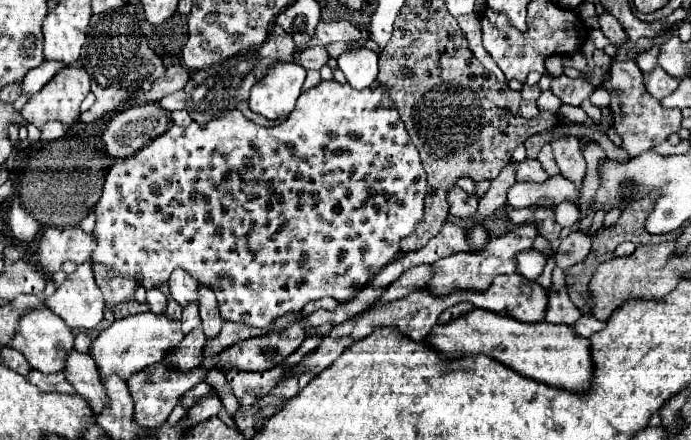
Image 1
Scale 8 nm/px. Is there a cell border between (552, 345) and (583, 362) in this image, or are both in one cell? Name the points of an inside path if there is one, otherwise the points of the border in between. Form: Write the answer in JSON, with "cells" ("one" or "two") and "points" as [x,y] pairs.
{"cells":"one","points":[[579,347]]}

